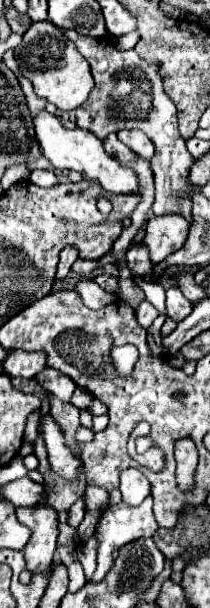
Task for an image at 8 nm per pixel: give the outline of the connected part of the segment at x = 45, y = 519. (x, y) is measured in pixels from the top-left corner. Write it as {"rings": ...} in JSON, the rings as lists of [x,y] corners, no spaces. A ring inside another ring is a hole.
{"rings":[[[49,505],[19,507],[17,519],[31,529],[31,539],[23,549],[27,569],[31,573],[45,573],[51,569],[57,549],[57,513]]]}

